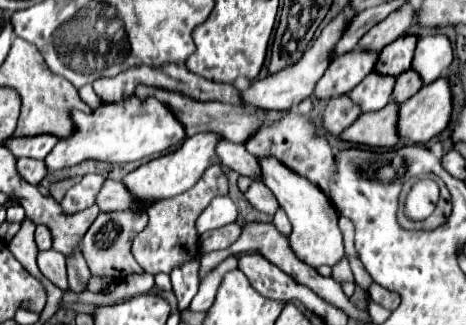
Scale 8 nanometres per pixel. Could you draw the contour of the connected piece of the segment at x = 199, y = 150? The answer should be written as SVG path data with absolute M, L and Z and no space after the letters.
M197 134L197 136L191 136L187 138L179 150L167 154L167 156L161 156L157 160L151 160L143 166L139 166L137 170L129 172L125 178L123 178L123 184L125 188L131 192L131 196L135 198L137 208L133 208L133 212L147 212L149 206L165 200L165 198L173 198L177 194L183 194L185 190L189 190L197 178L201 178L201 174L205 172L205 168L209 168L211 164L217 164L217 156L213 152L215 148L215 142L219 140L221 136L217 134Z

